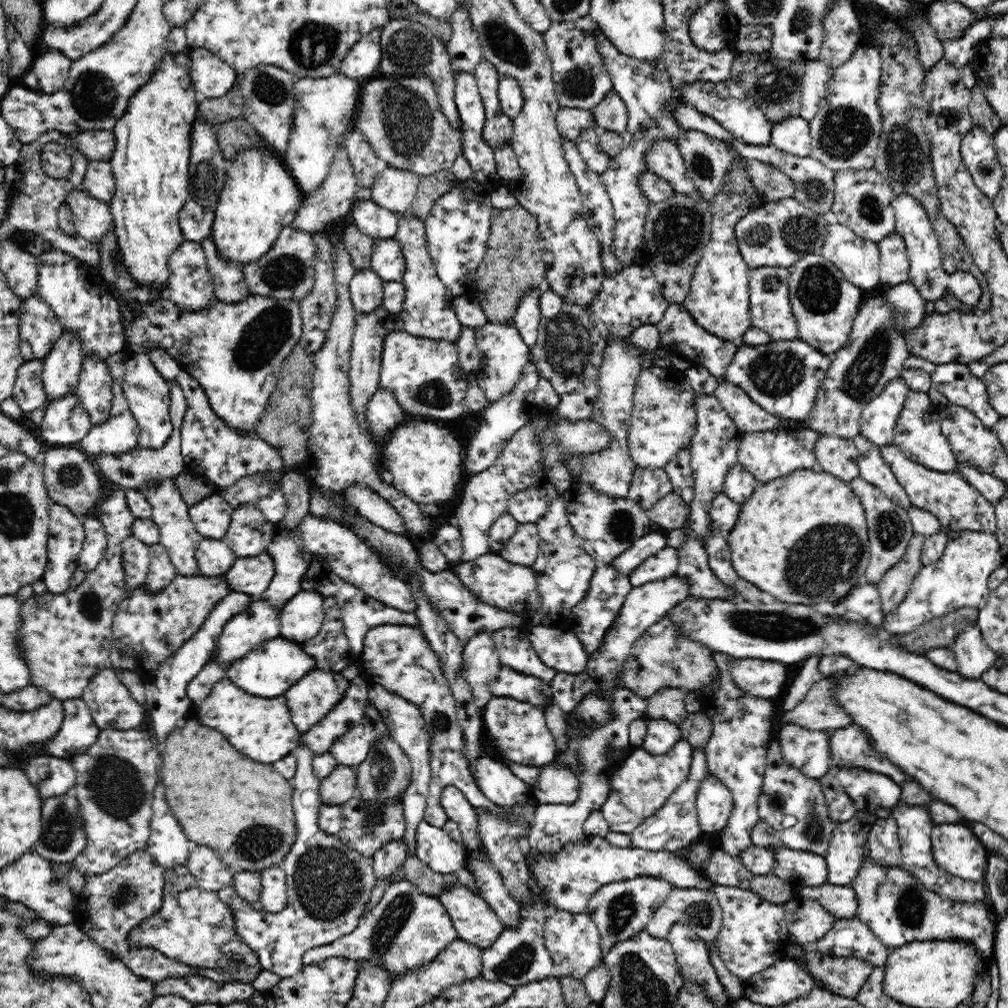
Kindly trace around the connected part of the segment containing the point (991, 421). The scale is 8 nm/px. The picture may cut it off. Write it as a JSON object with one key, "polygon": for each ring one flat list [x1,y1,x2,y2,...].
{"polygon":[[909,355,906,360,904,370,924,370,931,375,932,386,946,396,950,405,961,406,973,412,983,422,983,426,993,429,994,424,998,422,1001,416,994,410,994,407,989,403,989,396,985,382,982,378,972,375,970,368,962,364,942,364,936,365,928,363,923,358,916,355]]}

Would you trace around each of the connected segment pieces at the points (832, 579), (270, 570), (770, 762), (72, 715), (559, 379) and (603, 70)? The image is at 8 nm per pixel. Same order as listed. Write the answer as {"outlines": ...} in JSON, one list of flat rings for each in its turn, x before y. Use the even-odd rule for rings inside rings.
{"outlines":[[[818,468,798,469,783,477,772,479,770,482,761,484,754,494,741,505,741,512,738,515,738,522,734,522,734,528,726,534,726,541,730,545,730,562,734,567,734,572,748,582,756,585,758,589,771,594,774,600,814,606,818,602,832,602,838,604,854,586,863,580,866,566,870,564,870,539,868,539,868,525,866,525,866,514,862,507,862,501,856,497,856,493,850,489,848,481,844,481,826,471]],[[268,551,255,557,236,558,234,564,221,576,228,581,230,592,244,592,260,596,274,578,274,562]],[[778,738,769,743,765,770,762,791,757,800,759,818,775,828,783,847,825,857,837,823,830,818,820,780,806,777,782,759],[788,814,796,818,796,824,784,828,782,818]],[[80,698,62,701,64,721,54,739,43,745,44,754,69,759,85,754,97,741,101,729,94,723,91,711]],[[633,265,608,276,599,296,588,309,572,305,550,288,539,299,540,324,537,341,530,347,530,359,538,364,541,377,550,381,559,394,560,402,551,410,550,419,568,421,593,420,599,386,599,369,610,338,628,338,638,326,655,325,671,303,662,295,653,271,646,266]],[[586,15,574,22,553,22,543,33,560,107,591,110,613,89,611,76,597,47,596,30,590,15]]]}

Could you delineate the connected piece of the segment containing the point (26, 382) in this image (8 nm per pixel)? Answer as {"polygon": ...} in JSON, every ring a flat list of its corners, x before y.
{"polygon":[[42,360,25,361,17,371,12,398,16,400,23,412,43,408,47,396,42,382]]}

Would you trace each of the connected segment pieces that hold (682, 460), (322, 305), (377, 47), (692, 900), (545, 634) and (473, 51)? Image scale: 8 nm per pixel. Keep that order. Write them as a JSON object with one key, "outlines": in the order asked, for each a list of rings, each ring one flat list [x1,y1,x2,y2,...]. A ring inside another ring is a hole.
{"outlines":[[[689,449,681,450,666,466,663,466,673,486,673,492,681,496,686,506,694,500,695,480]],[[324,233,316,234,313,238,317,247,316,279,312,291,299,302,300,314,302,315,302,336,299,342,311,354,318,352,322,348,335,310,335,303,337,302,333,268,333,244,327,238,327,234]],[[382,27,372,30,369,34,363,35,354,46,350,46,337,72,352,79,376,78,382,60,382,45,380,45,382,32]],[[673,887,666,900,654,911,645,931,654,938,666,940,674,922,681,922,688,925,704,943,709,944,716,939,718,931,722,928,722,918,722,907,713,890]],[[540,624,526,627,526,631,533,649,546,666,560,673,580,674,586,671,588,653,572,629]],[[458,6,448,21,452,36,446,42,452,66,459,71,474,73,476,65,483,60,478,32,470,22,468,9]]]}

